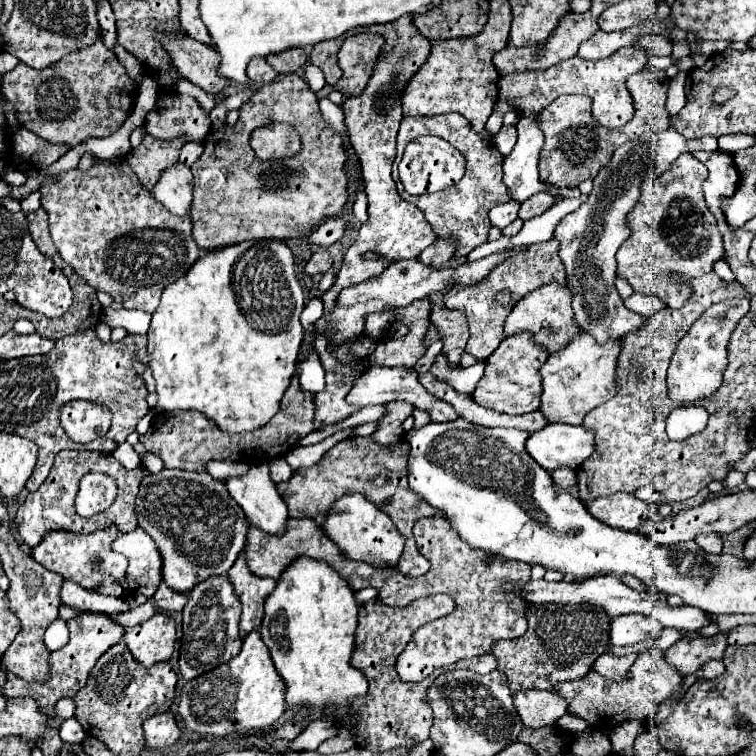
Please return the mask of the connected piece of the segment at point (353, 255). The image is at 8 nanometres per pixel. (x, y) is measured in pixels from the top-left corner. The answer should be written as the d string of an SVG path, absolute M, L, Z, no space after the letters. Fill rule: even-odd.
M399 17L397 21L391 21L387 25L371 25L371 27L347 31L343 37L337 37L335 41L323 41L323 45L315 45L309 55L309 61L325 73L327 83L337 83L341 79L341 67L337 63L337 53L339 53L343 41L361 31L379 33L385 39L379 59L375 61L373 75L369 79L369 87L365 87L359 97L357 95L345 97L345 101L341 105L343 113L345 113L345 123L349 129L351 145L353 145L353 149L361 161L361 169L363 169L363 183L365 183L365 193L369 199L369 209L367 209L369 219L367 219L367 223L361 225L357 241L345 253L343 267L337 273L335 285L321 297L321 301L325 305L325 313L331 311L341 289L367 281L371 277L377 277L393 261L417 259L419 253L435 241L435 233L433 233L431 225L427 223L423 211L419 211L415 205L403 201L391 179L391 163L395 159L395 137L397 137L399 121L403 119L401 97L403 97L405 87L411 81L411 77L419 71L419 67L431 55L431 41L417 31L411 17ZM365 251L377 251L379 261L365 261L365 257L363 257Z

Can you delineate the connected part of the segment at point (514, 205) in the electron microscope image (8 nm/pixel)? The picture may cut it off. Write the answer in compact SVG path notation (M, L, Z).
M505 201L501 205L495 205L491 211L489 211L489 219L491 219L491 225L499 227L499 229L505 229L509 223L513 223L517 219L517 213L519 213L519 201Z

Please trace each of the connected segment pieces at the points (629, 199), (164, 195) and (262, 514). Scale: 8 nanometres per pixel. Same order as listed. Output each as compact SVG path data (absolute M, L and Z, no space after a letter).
M673 127L653 135L643 135L635 141L629 141L627 145L621 145L613 153L613 159L607 163L607 167L603 167L601 173L595 177L589 199L581 203L577 211L565 215L559 221L555 229L555 239L561 243L559 257L565 263L567 287L573 293L575 323L581 333L591 335L599 345L621 339L625 333L639 329L645 321L641 315L629 311L623 305L623 299L615 289L615 253L631 233L625 225L625 217L639 199L639 185L643 183L643 179L657 177L659 173L667 171L671 161L675 161L681 153L699 149L717 151L717 139L685 139Z
M177 163L161 173L157 185L151 189L151 197L173 215L187 215L187 209L191 207L191 191L191 171L187 165Z
M255 463L251 465L249 473L243 477L233 477L225 481L231 497L241 505L243 513L247 515L249 525L255 525L257 529L265 531L265 533L277 533L283 535L287 531L287 523L289 523L289 509L287 503L283 501L283 497L277 493L275 483L269 479L269 465L267 463Z

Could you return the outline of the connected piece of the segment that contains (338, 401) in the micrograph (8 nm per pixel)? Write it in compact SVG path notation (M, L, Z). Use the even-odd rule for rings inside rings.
M327 373L325 391L315 395L315 403L317 403L315 429L323 429L331 423L345 419L353 411L357 411L357 409L351 409L351 405L347 405L343 401L343 397L345 397L347 389L351 389L351 385L353 385L353 379L341 379L335 373Z

